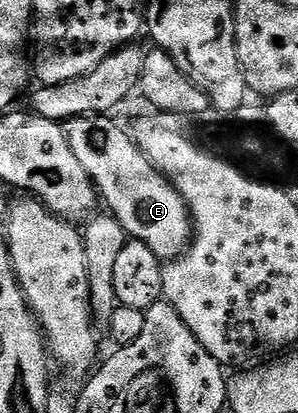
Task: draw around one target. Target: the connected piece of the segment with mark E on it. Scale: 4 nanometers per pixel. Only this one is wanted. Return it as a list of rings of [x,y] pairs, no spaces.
[[[88,114],[82,118],[70,118],[64,123],[67,144],[71,144],[71,152],[79,159],[79,164],[91,176],[102,203],[107,205],[108,213],[117,218],[130,239],[147,244],[155,256],[162,260],[178,258],[189,249],[193,241],[193,217],[189,214],[186,202],[169,179],[147,159],[146,154],[138,148],[132,135],[123,127],[116,126],[112,117],[100,114]]]

